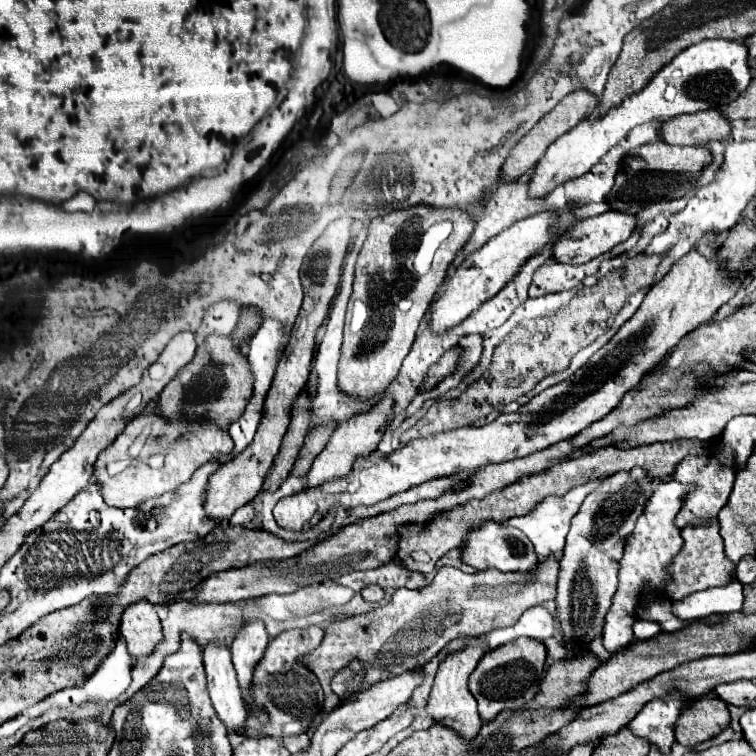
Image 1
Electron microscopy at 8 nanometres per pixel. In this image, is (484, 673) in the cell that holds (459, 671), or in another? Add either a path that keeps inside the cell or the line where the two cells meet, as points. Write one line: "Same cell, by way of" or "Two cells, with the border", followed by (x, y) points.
Two cells, with the border (484, 723), (478, 713), (477, 701), (469, 692), (468, 679), (475, 671), (475, 668), (477, 668), (479, 660), (481, 660), (488, 648)

